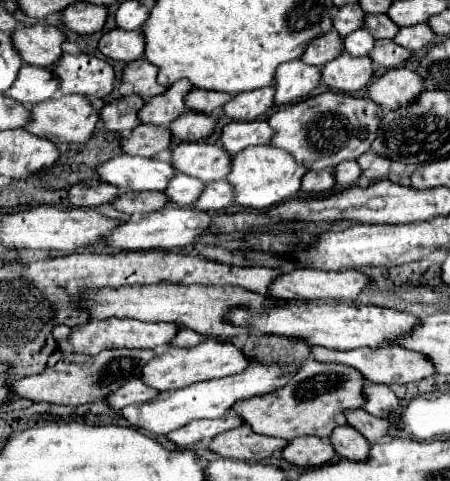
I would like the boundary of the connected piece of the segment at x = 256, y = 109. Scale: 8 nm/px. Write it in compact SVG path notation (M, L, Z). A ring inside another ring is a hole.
M265 86L265 90L251 90L249 94L235 94L225 104L225 114L233 120L255 120L273 108L275 86Z

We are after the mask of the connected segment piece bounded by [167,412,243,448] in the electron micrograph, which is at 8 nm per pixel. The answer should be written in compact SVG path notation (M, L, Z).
M231 412L227 418L217 418L217 420L193 420L187 426L173 430L167 434L167 438L171 442L175 442L179 448L189 448L191 444L203 440L203 438L215 438L221 432L233 430L237 426L241 426L241 418L237 418L235 412Z

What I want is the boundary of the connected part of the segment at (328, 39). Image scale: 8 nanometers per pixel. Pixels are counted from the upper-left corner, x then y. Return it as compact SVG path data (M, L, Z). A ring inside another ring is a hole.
M331 30L329 34L323 34L321 38L315 38L315 40L307 46L307 50L305 50L305 54L301 56L301 60L303 60L305 64L311 64L311 66L323 66L323 64L327 64L329 60L337 58L341 52L343 52L341 38L339 38L337 32Z

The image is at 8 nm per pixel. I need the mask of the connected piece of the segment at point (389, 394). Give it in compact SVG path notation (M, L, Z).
M367 384L365 386L365 396L367 396L367 402L365 402L363 408L373 416L387 418L391 412L395 412L399 408L399 400L389 386Z

